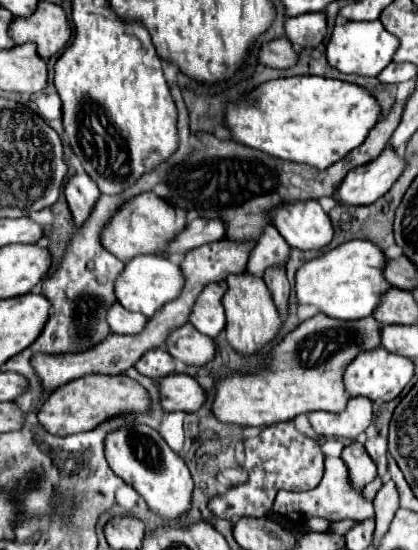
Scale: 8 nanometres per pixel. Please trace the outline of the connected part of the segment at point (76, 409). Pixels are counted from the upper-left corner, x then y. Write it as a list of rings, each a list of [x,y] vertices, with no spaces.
[[[92,374],[56,388],[40,408],[38,420],[50,434],[68,436],[68,434],[94,430],[98,424],[116,416],[146,414],[146,412],[150,412],[150,394],[136,380],[128,378],[126,374],[120,376]]]

